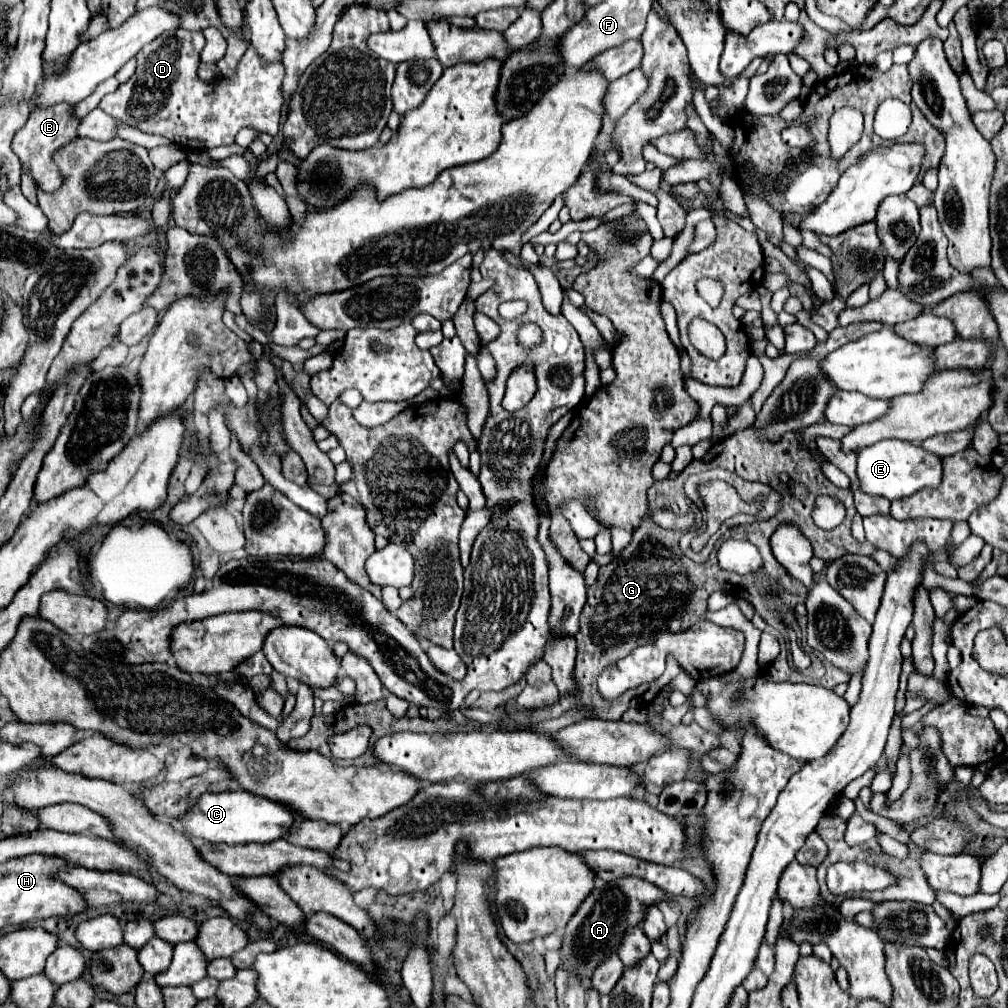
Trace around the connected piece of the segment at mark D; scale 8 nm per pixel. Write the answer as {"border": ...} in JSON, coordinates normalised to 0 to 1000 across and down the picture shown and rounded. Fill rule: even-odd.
{"border":[[[174,29],[162,33],[154,43],[144,45],[136,55],[134,74],[114,92],[104,94],[98,108],[124,124],[136,126],[142,132],[166,136],[170,142],[188,148],[209,148],[231,144],[231,138],[241,126],[275,134],[281,94],[281,64],[265,63],[248,46],[229,76],[203,82],[195,76],[197,53],[203,47],[199,31]],[[221,96],[221,100],[217,100]]]}

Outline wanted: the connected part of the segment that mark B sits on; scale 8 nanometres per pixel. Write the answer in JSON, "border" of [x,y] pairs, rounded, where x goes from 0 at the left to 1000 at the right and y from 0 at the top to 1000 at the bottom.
{"border":[[[51,104],[51,106],[33,106],[27,122],[15,132],[13,136],[13,150],[21,158],[21,162],[27,166],[31,178],[39,188],[45,191],[53,191],[63,184],[63,176],[59,172],[59,166],[53,162],[53,154],[57,148],[64,146],[66,142],[74,140],[78,126],[78,118],[72,116],[72,104]]]}

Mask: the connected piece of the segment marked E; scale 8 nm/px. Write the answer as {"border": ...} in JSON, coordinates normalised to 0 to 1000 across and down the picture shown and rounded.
{"border":[[[872,438],[850,451],[850,475],[854,479],[856,489],[866,493],[878,493],[882,497],[896,495],[910,489],[916,483],[930,483],[936,473],[934,455],[926,449],[916,447],[900,438]]]}

